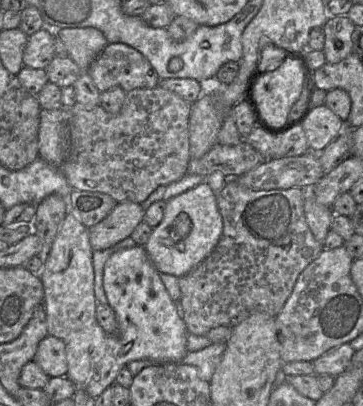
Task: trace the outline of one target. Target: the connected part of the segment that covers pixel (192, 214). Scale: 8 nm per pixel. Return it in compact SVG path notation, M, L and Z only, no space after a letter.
M206 182L166 201L164 216L153 228L144 248L159 273L182 277L190 273L217 245L223 231L216 193Z

